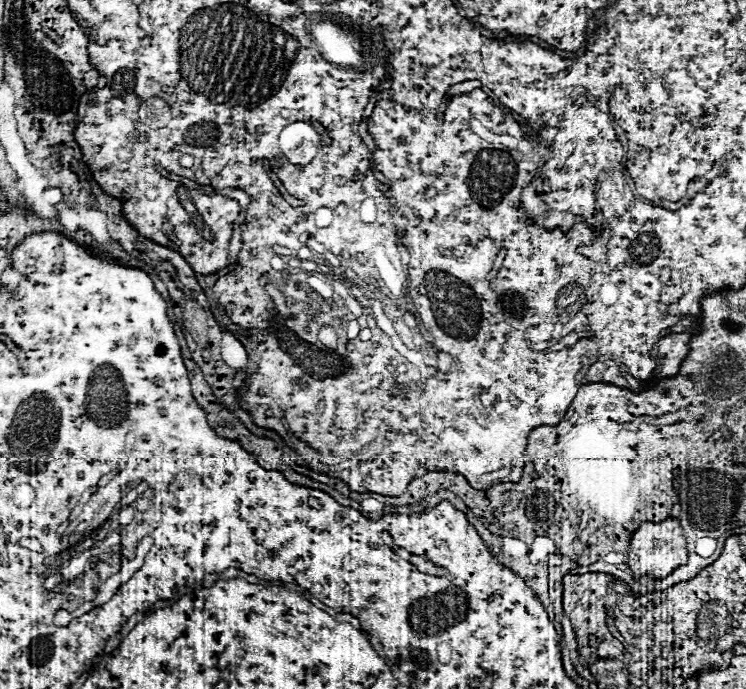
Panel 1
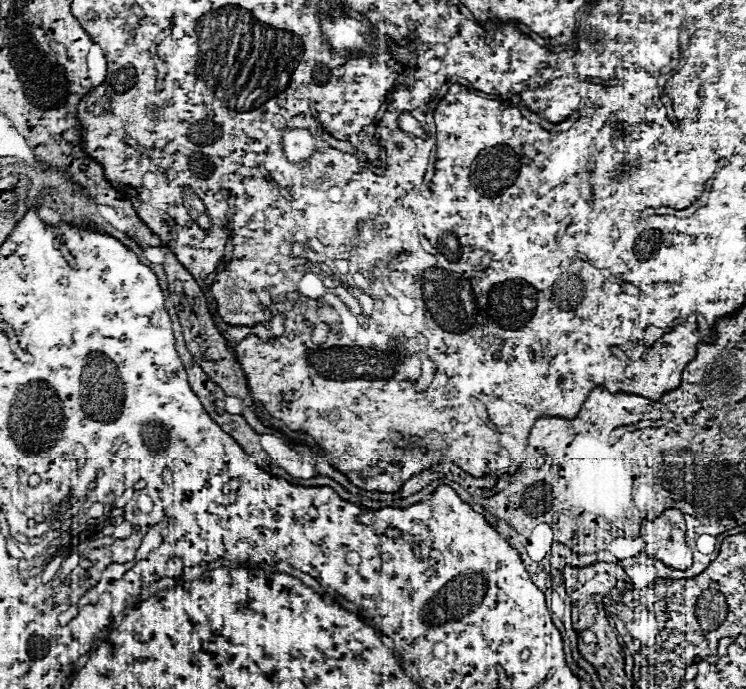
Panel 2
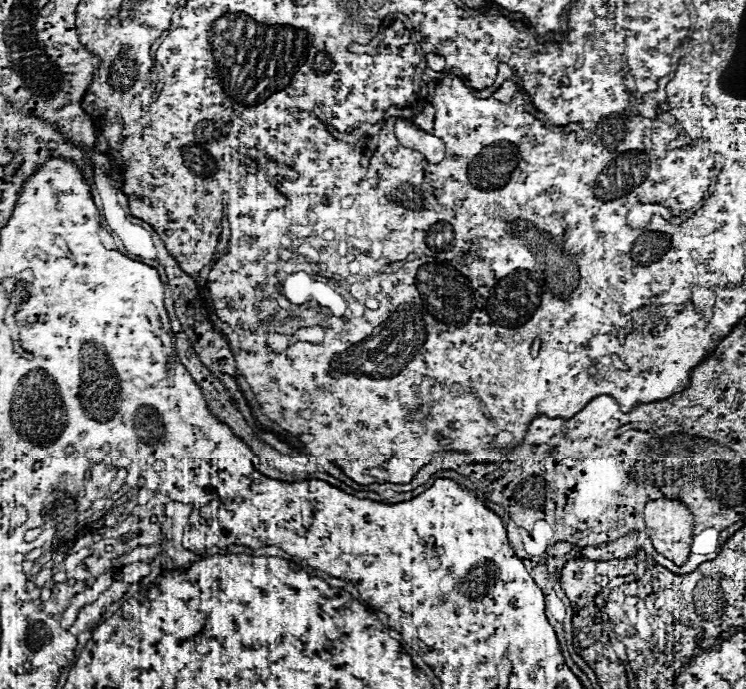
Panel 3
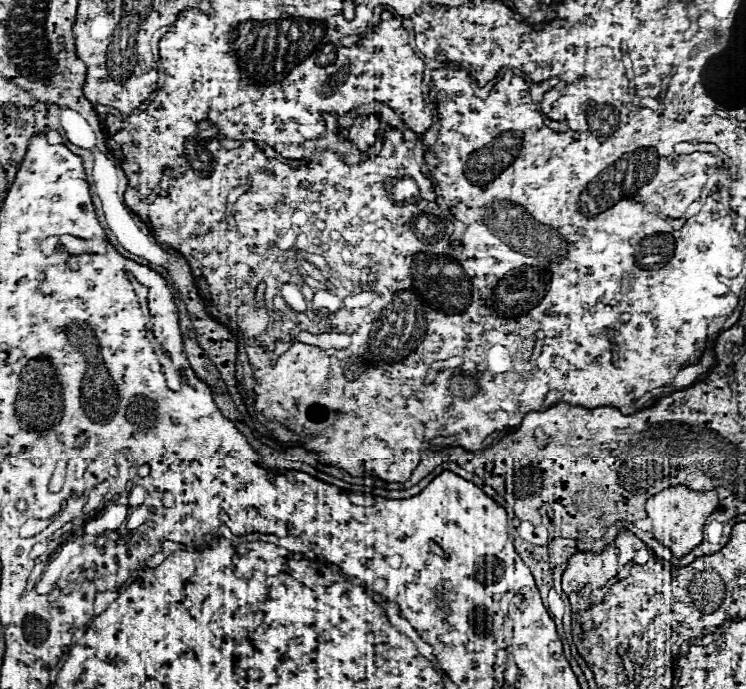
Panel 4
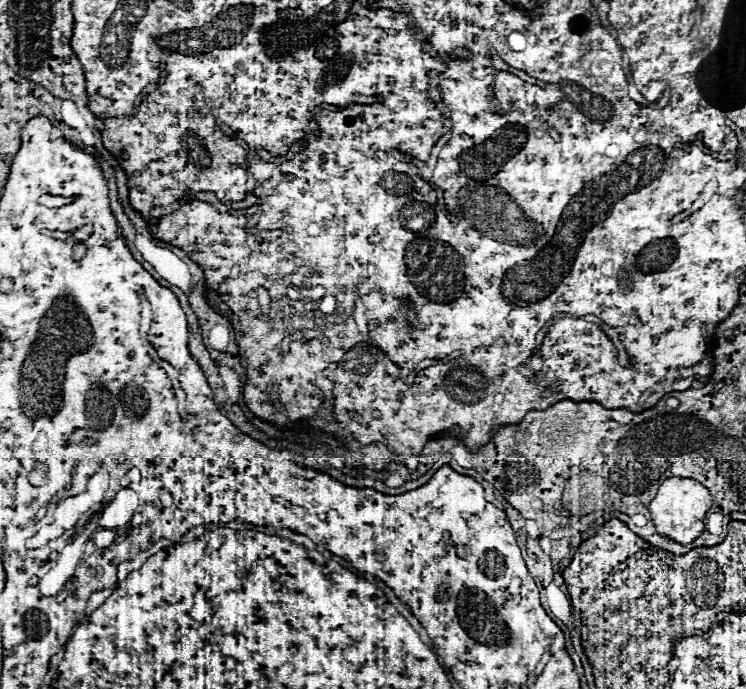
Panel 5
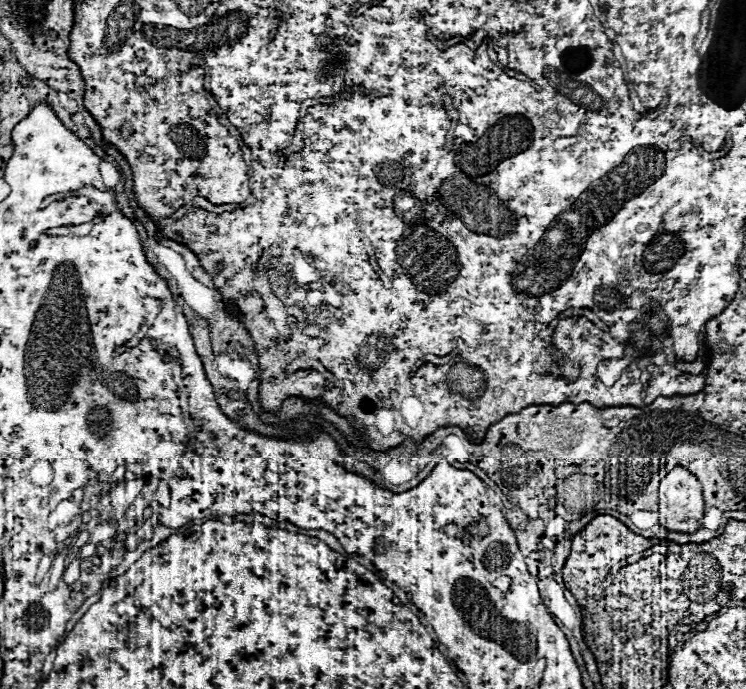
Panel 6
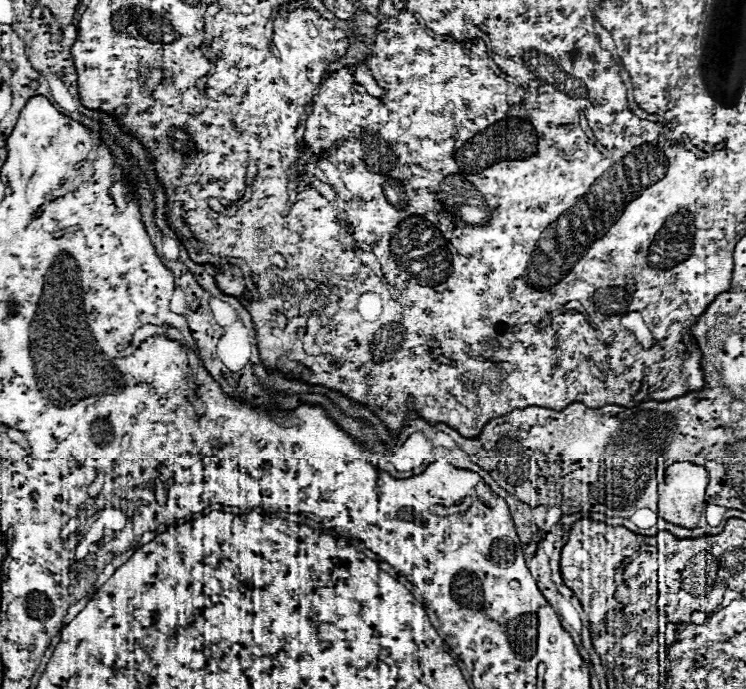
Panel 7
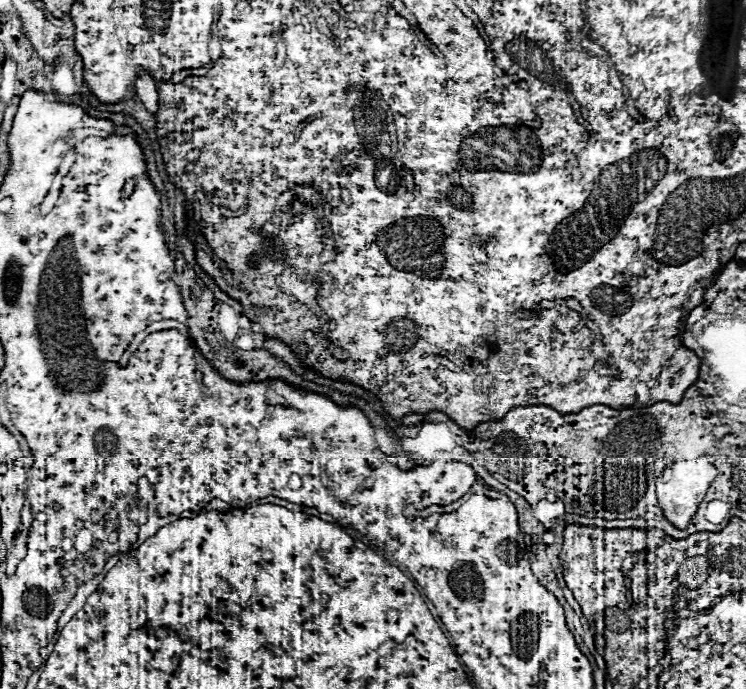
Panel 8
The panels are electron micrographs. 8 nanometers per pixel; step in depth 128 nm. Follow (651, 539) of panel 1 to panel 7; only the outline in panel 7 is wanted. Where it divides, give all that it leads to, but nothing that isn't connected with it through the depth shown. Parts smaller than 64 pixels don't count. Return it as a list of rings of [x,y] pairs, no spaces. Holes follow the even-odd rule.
[[[676,462],[666,470],[664,482],[658,486],[658,514],[676,526],[696,528],[704,510],[704,490],[708,474],[702,466]]]

